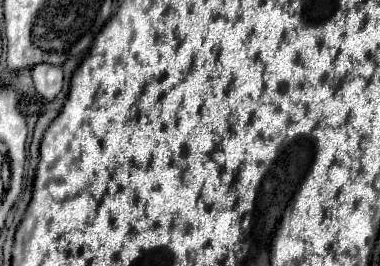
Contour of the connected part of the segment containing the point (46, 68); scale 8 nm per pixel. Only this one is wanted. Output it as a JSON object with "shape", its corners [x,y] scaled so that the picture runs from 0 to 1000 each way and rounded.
{"shape":[[[103,237],[87,252],[87,305],[92,305],[92,335],[97,350],[124,372],[139,380],[145,357],[161,342],[166,320],[166,259],[155,244],[129,244],[129,237]]]}

